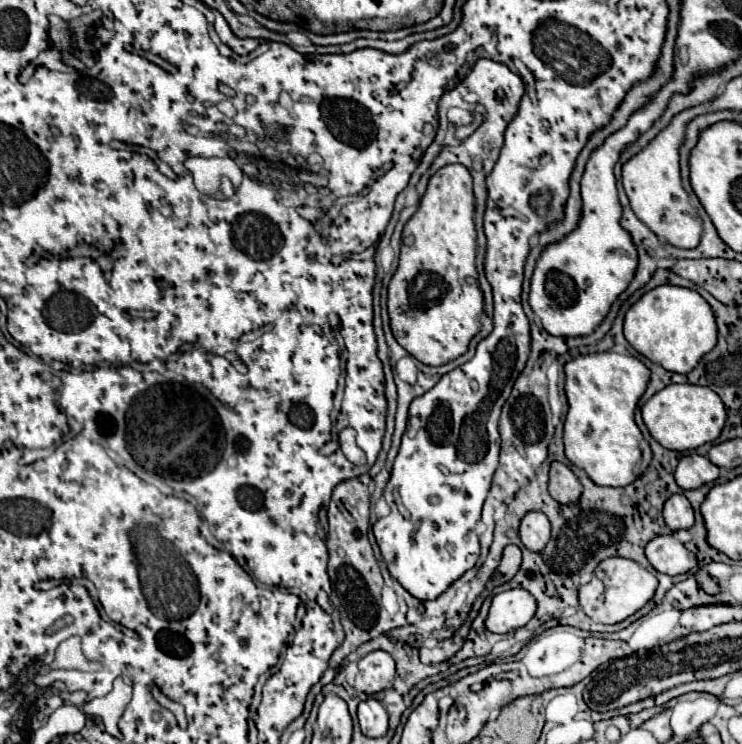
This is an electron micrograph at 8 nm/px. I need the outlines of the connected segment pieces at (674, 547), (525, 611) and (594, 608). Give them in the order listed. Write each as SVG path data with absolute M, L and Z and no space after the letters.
M658 535L646 545L652 567L666 575L682 575L698 565L698 559L674 535Z
M510 589L492 599L486 627L492 633L510 633L524 627L536 613L536 599L524 589Z
M612 557L602 561L596 567L594 577L580 587L580 607L594 621L614 625L634 615L636 611L640 611L654 597L656 587L658 587L658 579L650 571L646 571L642 565L630 559Z

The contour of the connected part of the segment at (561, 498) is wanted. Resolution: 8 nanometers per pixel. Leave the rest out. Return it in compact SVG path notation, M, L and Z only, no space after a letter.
M562 463L550 465L550 495L560 505L572 505L572 503L580 501L582 485L580 485L578 477Z

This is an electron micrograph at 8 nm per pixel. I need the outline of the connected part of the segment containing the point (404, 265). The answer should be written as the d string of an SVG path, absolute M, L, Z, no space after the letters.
M446 165L430 177L418 211L404 227L398 269L388 285L388 313L396 341L424 365L444 365L468 351L470 339L480 331L484 295L476 271L476 201L472 195L472 175L464 165Z

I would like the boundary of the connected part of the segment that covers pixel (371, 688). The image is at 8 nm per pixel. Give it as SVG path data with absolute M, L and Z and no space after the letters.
M372 651L358 661L358 675L354 681L354 689L366 695L384 691L386 687L390 687L396 675L394 671L396 663L386 651Z

